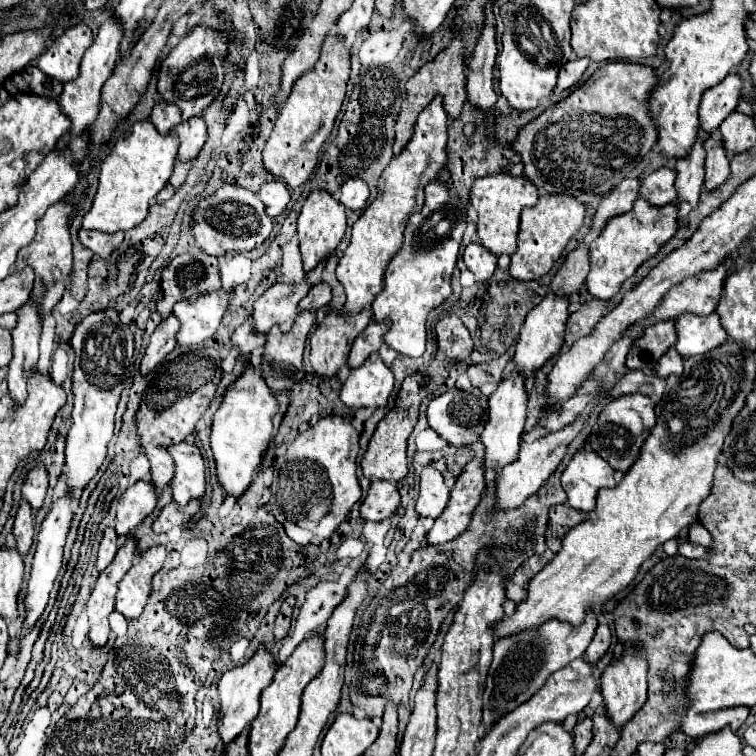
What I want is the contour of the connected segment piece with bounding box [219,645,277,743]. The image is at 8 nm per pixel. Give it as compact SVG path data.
M259 645L255 655L247 663L223 673L223 677L219 681L219 697L221 697L219 735L225 743L233 741L247 725L251 725L251 721L255 721L255 717L259 715L261 691L271 685L275 671L277 671L277 663L275 663L271 651L265 645Z

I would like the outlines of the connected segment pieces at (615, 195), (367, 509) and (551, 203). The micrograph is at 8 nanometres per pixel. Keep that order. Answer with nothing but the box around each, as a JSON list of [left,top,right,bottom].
[[593,177,641,231],[359,481,399,521],[511,193,585,281]]

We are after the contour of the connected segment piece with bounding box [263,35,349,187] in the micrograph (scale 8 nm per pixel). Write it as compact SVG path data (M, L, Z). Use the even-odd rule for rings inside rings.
M329 35L321 47L321 57L315 67L303 73L289 95L289 101L281 107L273 133L267 139L263 149L263 165L277 179L285 181L291 187L305 183L315 169L317 155L325 139L331 135L335 117L341 111L349 79L349 47L337 35Z

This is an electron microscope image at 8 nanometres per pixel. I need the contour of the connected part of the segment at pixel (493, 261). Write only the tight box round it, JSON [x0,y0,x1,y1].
[463,243,497,281]

